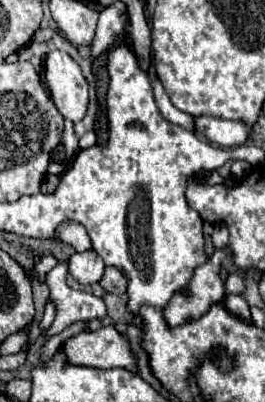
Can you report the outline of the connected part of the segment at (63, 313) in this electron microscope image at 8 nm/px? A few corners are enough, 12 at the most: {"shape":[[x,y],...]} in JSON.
{"shape":[[58,263],[46,277],[58,307],[46,335],[74,321],[106,315],[104,301],[66,285],[68,265]]}

